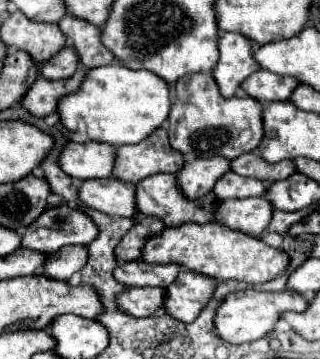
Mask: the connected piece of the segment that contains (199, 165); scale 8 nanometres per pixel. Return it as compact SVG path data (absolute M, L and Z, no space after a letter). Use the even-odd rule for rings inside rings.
M215 156L215 158L207 158L207 160L203 160L203 158L187 160L183 164L183 172L179 172L175 176L177 176L177 184L183 192L183 196L187 196L189 200L199 200L207 192L211 192L215 182L225 172L229 172L229 160Z

